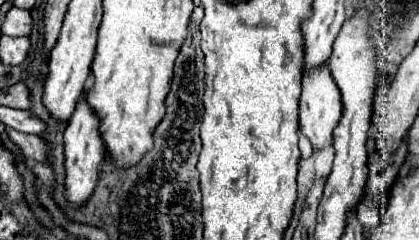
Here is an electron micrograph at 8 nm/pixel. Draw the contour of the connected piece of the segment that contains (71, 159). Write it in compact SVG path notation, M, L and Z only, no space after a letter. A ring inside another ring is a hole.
M87 88L81 92L81 98L79 98L75 112L73 112L73 118L69 120L69 126L65 130L63 142L65 142L65 168L67 168L65 194L73 206L79 206L91 196L91 192L97 184L97 174L99 174L97 168L101 166L103 156L105 156L105 146L103 146L101 132L99 132L99 118L87 102Z

